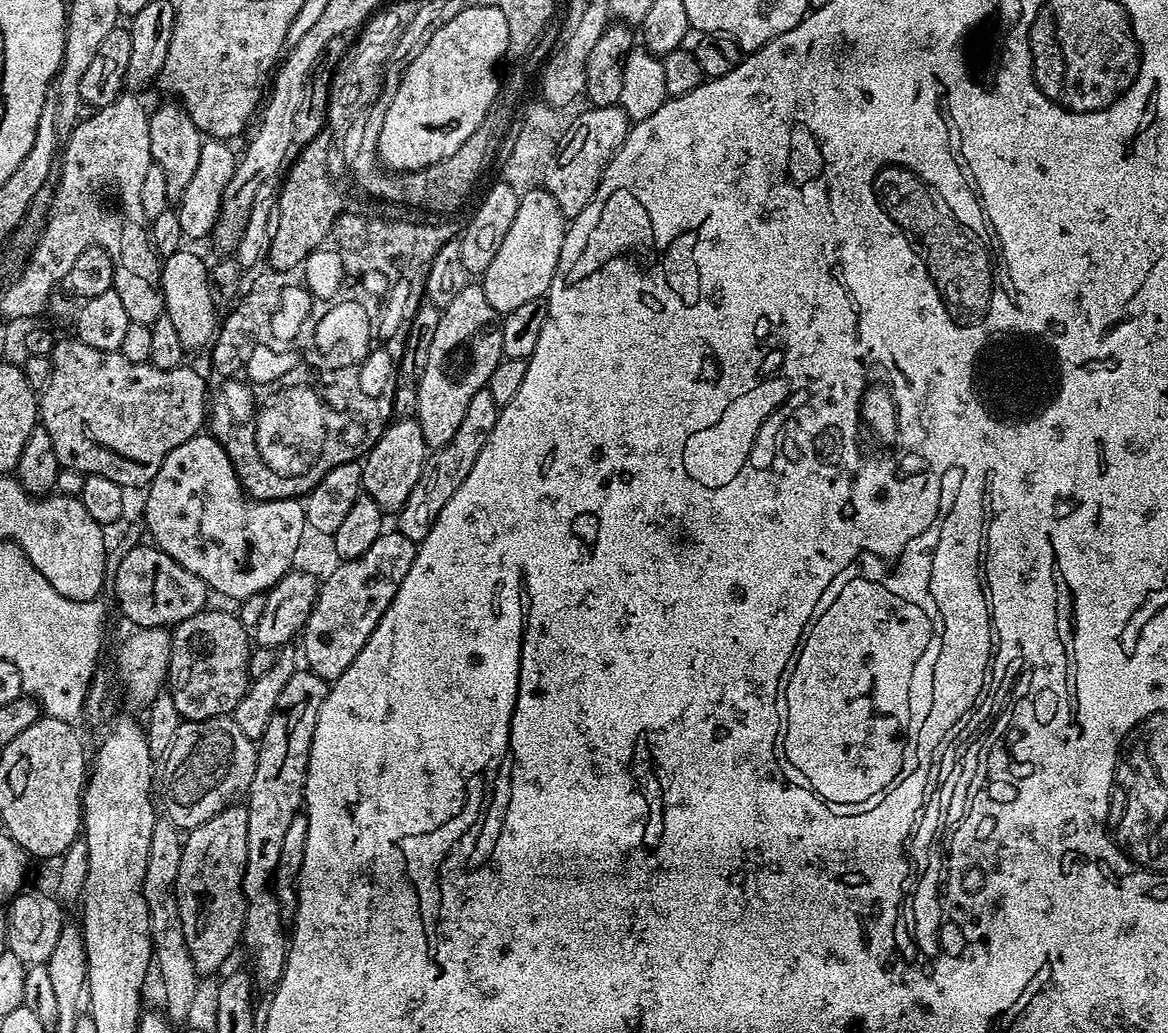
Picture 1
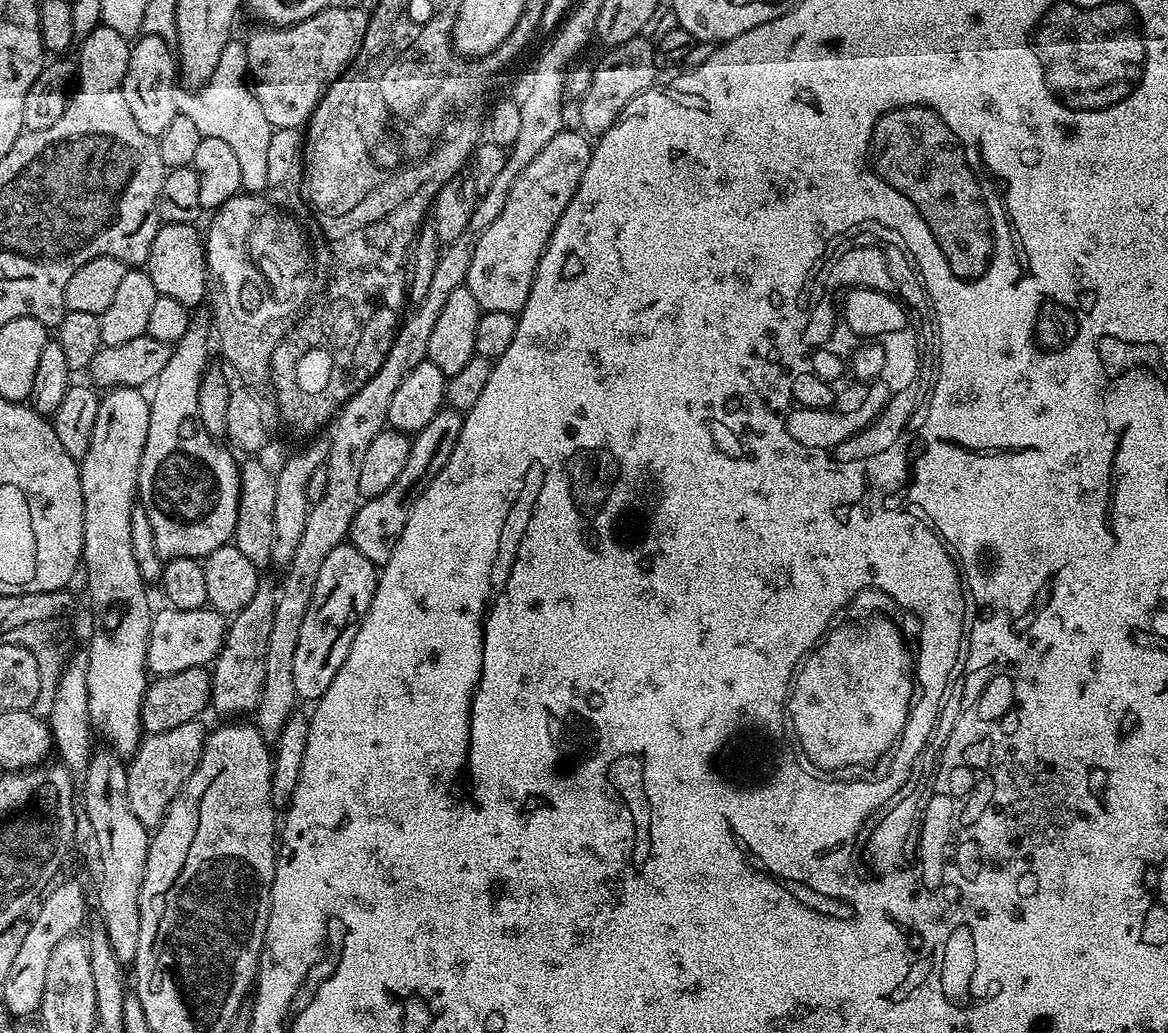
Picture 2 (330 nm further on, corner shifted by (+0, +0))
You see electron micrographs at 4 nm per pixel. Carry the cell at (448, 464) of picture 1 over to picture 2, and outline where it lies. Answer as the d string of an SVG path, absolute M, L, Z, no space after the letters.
M447 406L440 409L422 430L412 436L410 459L406 462L402 474L394 481L390 490L382 490L382 494L369 496L361 503L354 514L347 539L356 547L358 554L374 565L383 566L394 554L394 546L406 526L406 518L410 518L410 510L414 510L414 502L418 502L420 495L438 478L438 470L450 462L450 454L454 454L454 446L458 446L458 434L462 434L464 416Z

